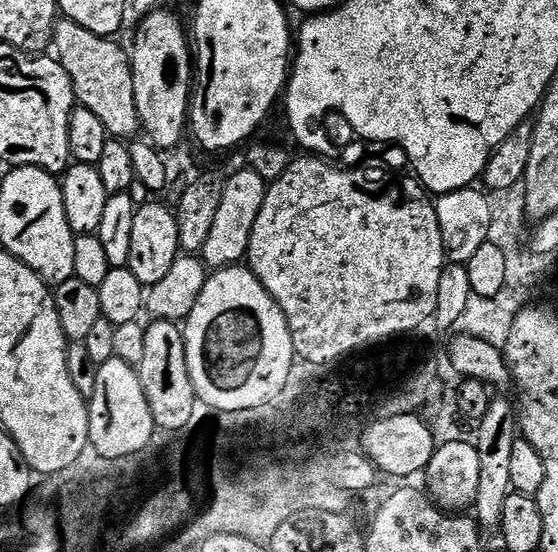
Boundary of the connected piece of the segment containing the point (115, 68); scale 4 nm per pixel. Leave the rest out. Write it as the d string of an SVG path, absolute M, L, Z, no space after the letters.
M65 18L57 22L51 41L55 58L59 59L70 77L77 104L90 109L90 113L94 113L94 117L102 121L102 125L112 137L132 135L135 131L141 130L138 109L134 101L134 77L130 55L116 42L115 38L95 35L82 29L82 25Z

